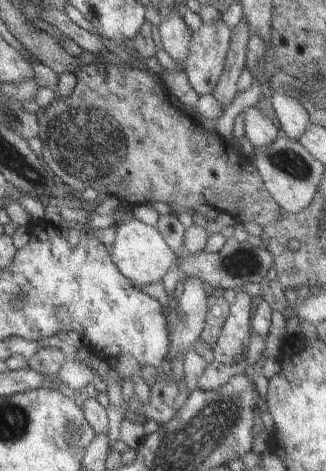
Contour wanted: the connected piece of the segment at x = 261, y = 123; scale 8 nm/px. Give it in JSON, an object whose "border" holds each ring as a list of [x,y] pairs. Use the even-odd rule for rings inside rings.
{"border":[[[256,105],[244,107],[242,113],[245,113],[246,137],[253,147],[268,145],[279,137],[281,132],[276,128],[274,122],[266,117]]]}

